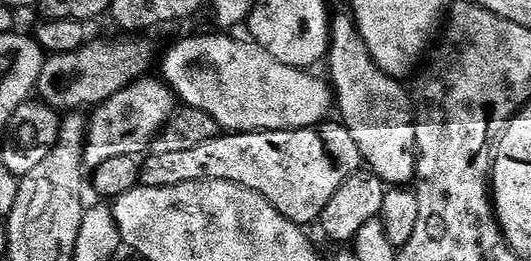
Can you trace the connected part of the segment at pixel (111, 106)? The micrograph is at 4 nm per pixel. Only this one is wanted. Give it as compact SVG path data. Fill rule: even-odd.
M148 75L133 82L129 87L117 91L109 100L94 106L87 123L87 144L83 146L83 163L88 170L93 171L105 159L121 159L122 157L138 158L152 148L155 136L167 126L167 121L177 111L177 97L163 79L154 81L154 76Z

